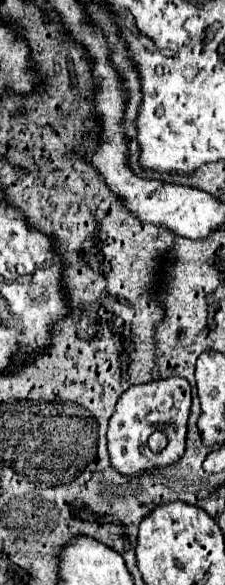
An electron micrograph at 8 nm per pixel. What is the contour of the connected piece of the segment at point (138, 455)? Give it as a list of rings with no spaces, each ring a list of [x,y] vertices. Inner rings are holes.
[[[170,376],[126,390],[126,394],[122,394],[122,400],[118,400],[116,412],[110,418],[108,428],[108,452],[112,466],[120,474],[138,474],[142,470],[168,466],[180,460],[186,448],[188,412],[190,412],[190,384],[184,378]],[[154,430],[162,430],[168,438],[168,446],[160,454],[150,452],[146,446],[146,440]]]

